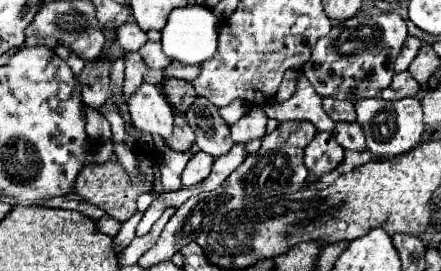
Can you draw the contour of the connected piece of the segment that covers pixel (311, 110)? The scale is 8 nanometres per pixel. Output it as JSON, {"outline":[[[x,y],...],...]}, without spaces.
{"outline":[[[299,73],[295,95],[283,103],[275,103],[275,101],[267,103],[265,115],[279,123],[309,121],[319,131],[327,131],[327,133],[331,133],[335,127],[335,123],[331,123],[331,119],[321,107],[321,97],[315,93],[315,89],[311,87],[311,83],[305,79],[303,73]]]}

